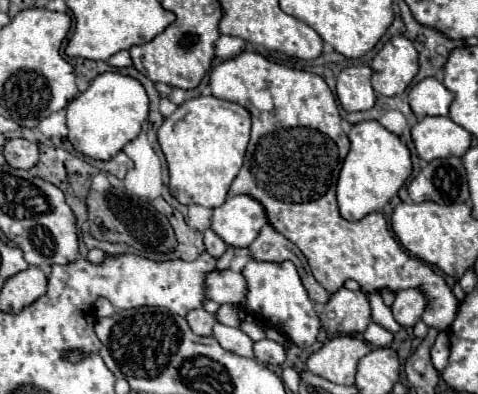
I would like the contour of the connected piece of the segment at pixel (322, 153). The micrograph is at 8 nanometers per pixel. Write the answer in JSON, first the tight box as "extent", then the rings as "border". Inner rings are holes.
{"extent":[209,51,459,331],"border":[[[243,51],[241,55],[227,59],[227,61],[219,63],[217,67],[213,67],[209,85],[211,85],[211,91],[215,97],[243,105],[251,113],[251,119],[253,119],[251,141],[249,141],[249,147],[245,153],[245,163],[243,163],[239,175],[235,177],[235,181],[231,183],[229,195],[245,193],[245,195],[255,197],[265,207],[269,223],[301,249],[301,253],[309,261],[313,277],[331,295],[337,293],[347,279],[355,279],[365,293],[381,291],[385,287],[391,291],[415,287],[429,301],[429,305],[425,307],[423,321],[429,327],[447,331],[449,323],[453,323],[453,319],[457,315],[459,301],[455,299],[455,295],[451,293],[451,289],[447,287],[443,277],[433,273],[431,267],[425,265],[421,259],[411,257],[397,243],[397,239],[389,231],[389,225],[387,225],[387,219],[383,217],[383,213],[369,213],[361,221],[347,221],[339,213],[335,189],[337,189],[339,171],[345,161],[345,155],[349,153],[351,141],[341,129],[339,107],[337,107],[335,97],[333,97],[331,89],[327,87],[325,79],[315,73],[309,73],[309,71],[291,69],[291,67],[273,63],[259,53]]]}

